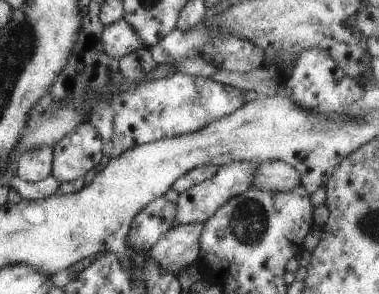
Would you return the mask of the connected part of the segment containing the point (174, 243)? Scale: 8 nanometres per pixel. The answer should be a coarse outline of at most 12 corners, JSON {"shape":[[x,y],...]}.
{"shape":[[202,222],[175,223],[148,250],[177,274],[197,260]]}

